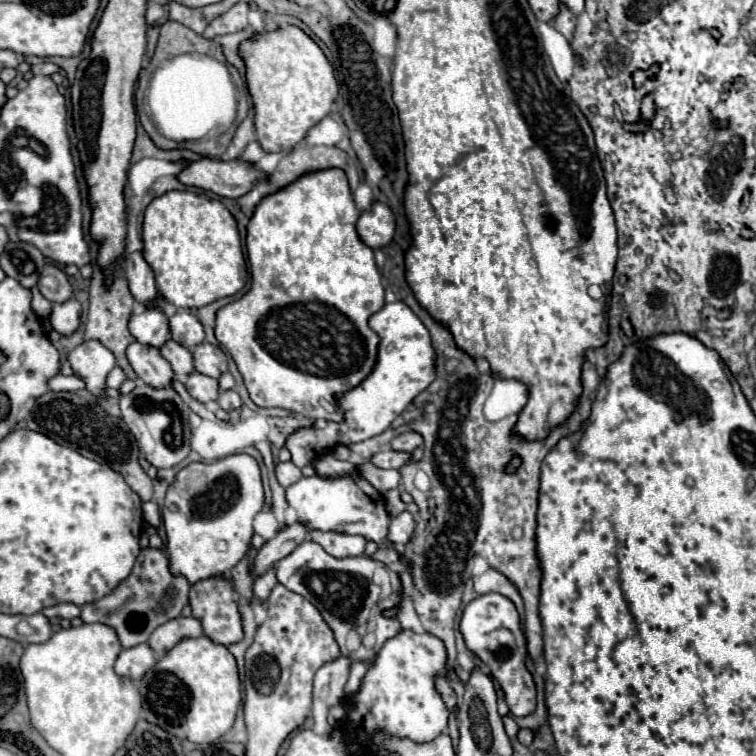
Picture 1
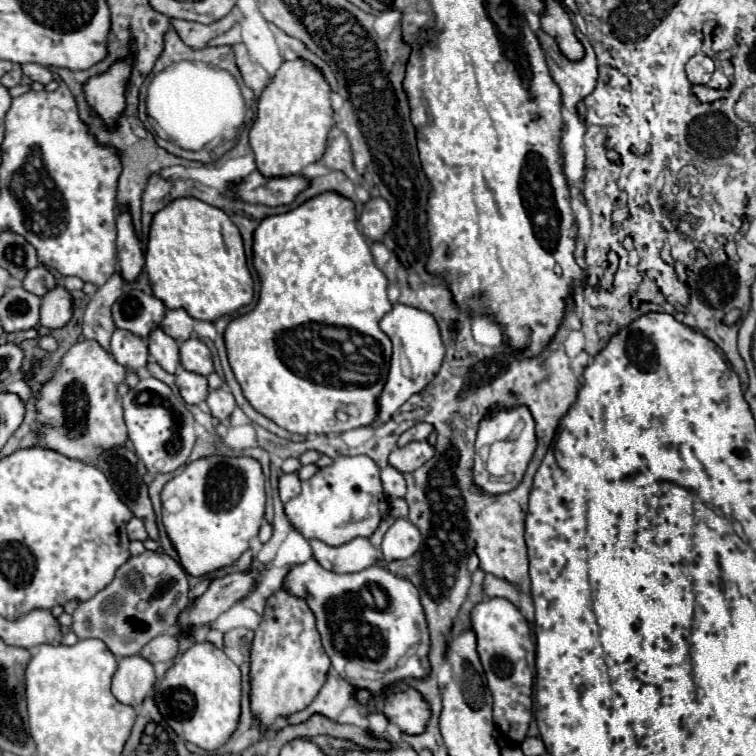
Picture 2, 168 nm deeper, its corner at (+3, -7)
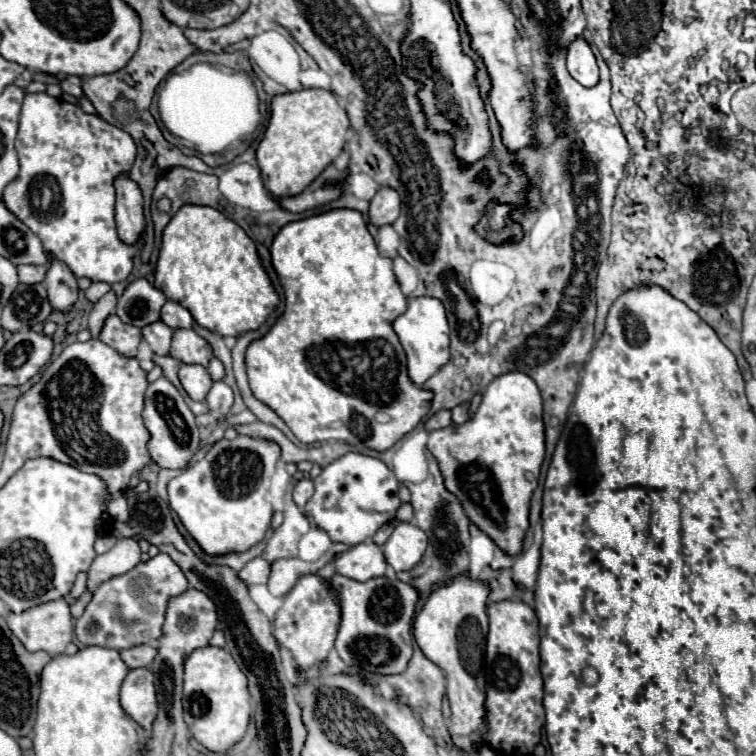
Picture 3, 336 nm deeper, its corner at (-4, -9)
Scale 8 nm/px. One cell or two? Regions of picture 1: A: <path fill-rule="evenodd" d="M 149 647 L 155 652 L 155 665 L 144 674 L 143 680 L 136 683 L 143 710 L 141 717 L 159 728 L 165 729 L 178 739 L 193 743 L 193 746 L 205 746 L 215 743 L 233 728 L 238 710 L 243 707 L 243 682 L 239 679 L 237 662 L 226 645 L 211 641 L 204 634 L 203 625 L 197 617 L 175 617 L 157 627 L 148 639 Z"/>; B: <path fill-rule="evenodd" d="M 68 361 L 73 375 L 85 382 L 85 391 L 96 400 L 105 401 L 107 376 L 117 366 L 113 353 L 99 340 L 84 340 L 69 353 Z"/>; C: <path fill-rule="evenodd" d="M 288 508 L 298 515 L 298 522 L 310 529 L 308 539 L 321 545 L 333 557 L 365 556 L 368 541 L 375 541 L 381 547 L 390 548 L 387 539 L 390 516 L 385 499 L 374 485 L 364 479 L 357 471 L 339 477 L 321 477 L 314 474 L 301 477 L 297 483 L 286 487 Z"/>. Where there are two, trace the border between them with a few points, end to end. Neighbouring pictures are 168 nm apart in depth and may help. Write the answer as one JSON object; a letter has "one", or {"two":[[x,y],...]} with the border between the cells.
{"A":{"two":[[203,633],[201,636],[182,638],[157,660]]},"B":"one","C":{"two":[[310,530],[358,533],[368,540]]}}

